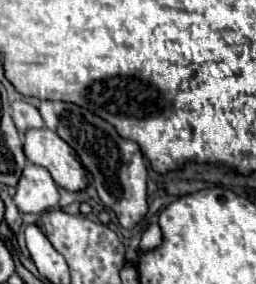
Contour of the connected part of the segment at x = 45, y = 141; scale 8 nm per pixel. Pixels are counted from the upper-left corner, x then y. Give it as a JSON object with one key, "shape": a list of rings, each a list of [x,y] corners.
{"shape":[[[46,127],[24,133],[24,155],[34,165],[46,167],[52,179],[68,191],[86,189],[90,183],[74,149]]]}

